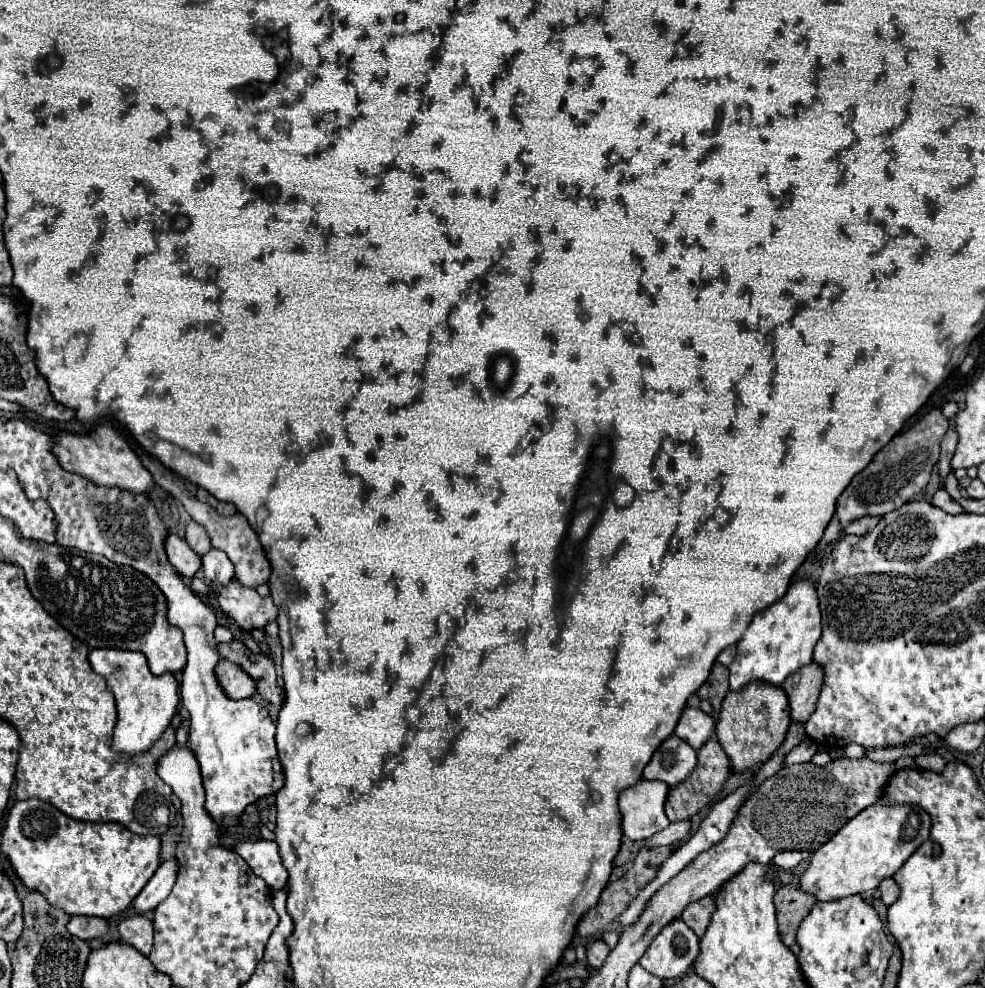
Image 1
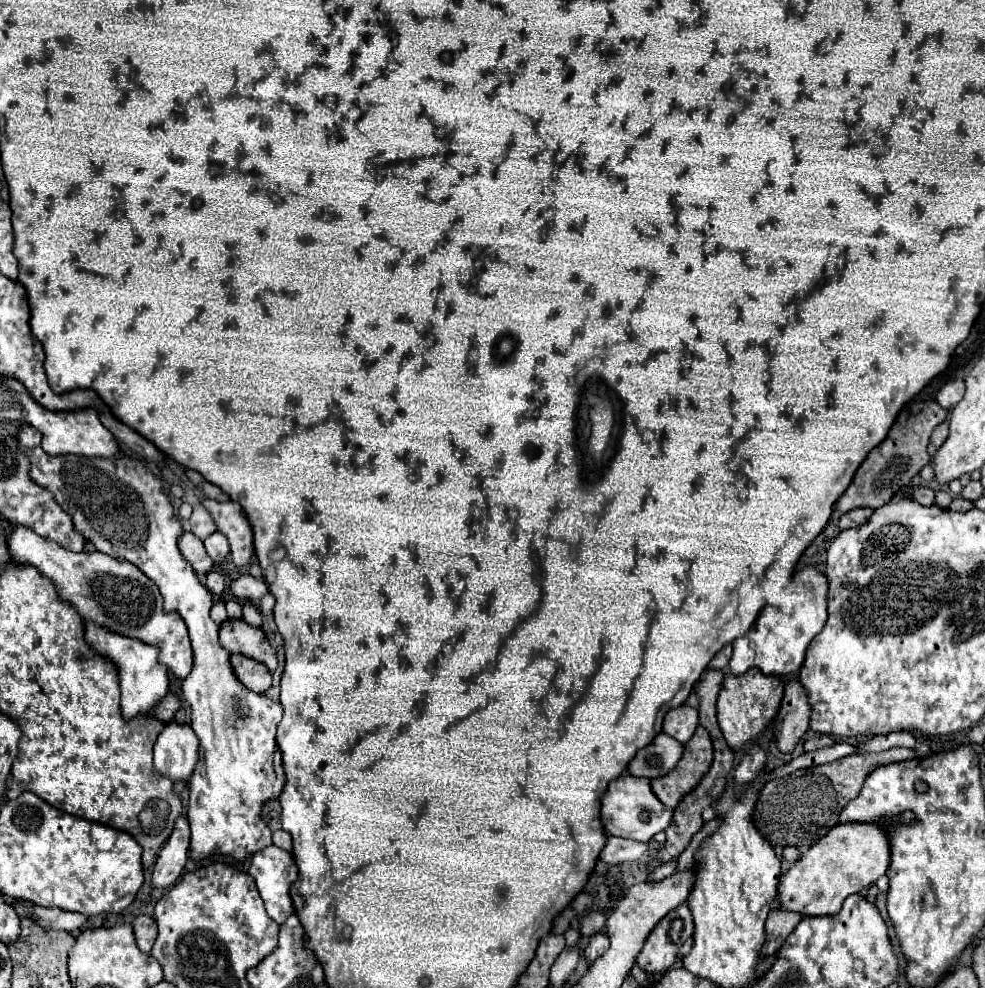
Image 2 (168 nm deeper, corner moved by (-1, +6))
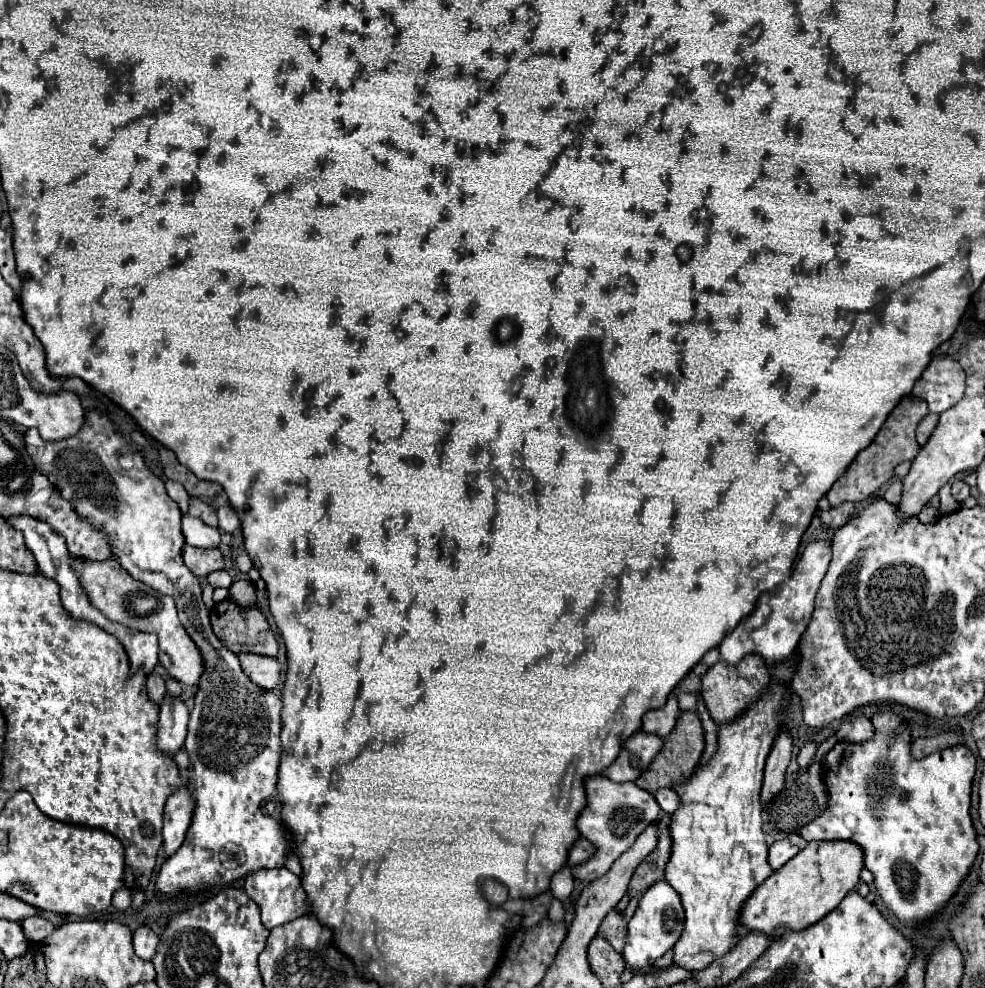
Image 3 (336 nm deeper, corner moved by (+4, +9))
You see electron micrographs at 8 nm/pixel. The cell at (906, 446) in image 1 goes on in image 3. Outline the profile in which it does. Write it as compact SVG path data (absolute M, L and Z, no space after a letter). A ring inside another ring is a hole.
M906 395L894 407L894 411L888 415L886 423L882 425L882 429L880 429L878 437L872 441L872 445L862 449L858 453L858 457L852 461L852 465L848 467L846 475L840 477L832 485L832 489L826 495L830 505L836 507L836 505L842 505L846 501L856 503L856 501L868 499L870 495L874 495L880 489L880 485L888 483L894 477L894 467L896 465L900 465L902 461L912 461L918 455L918 451L920 451L920 445L916 443L916 427L928 413L930 411L928 411L928 403L926 401L922 401L922 399L914 397L914 395Z

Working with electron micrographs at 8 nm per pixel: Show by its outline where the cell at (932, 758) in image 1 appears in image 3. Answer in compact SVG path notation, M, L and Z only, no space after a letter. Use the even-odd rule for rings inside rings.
M856 715L852 721L842 723L840 729L836 731L838 741L850 741L850 743L866 743L874 737L876 729L872 725L870 719L866 719L864 715Z

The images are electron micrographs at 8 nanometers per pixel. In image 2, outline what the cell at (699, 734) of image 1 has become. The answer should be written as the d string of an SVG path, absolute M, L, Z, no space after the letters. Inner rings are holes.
M681 704L681 706L677 706L665 714L663 732L669 734L671 738L675 738L677 742L685 744L693 736L697 724L699 724L697 710L687 706L687 704Z

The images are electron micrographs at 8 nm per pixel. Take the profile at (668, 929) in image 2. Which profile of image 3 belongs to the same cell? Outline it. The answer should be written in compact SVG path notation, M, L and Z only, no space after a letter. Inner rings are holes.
M668 881L654 883L640 899L636 913L628 923L626 947L622 953L626 965L632 969L652 967L656 959L660 959L668 949L674 947L674 943L680 939L682 929L684 929L684 907L680 903L678 893L670 887Z

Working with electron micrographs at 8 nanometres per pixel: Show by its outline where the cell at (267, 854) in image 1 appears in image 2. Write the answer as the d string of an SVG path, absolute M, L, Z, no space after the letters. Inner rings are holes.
M269 846L253 854L249 864L249 874L257 884L267 914L277 924L283 924L291 914L295 914L289 888L297 880L299 870L289 852L277 846Z

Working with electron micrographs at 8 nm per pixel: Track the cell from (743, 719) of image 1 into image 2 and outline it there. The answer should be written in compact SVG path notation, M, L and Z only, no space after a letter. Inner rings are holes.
M747 670L741 676L727 674L723 678L717 698L717 720L727 744L737 750L747 742L755 742L759 734L773 722L783 700L783 682L779 676L761 674L761 670Z

